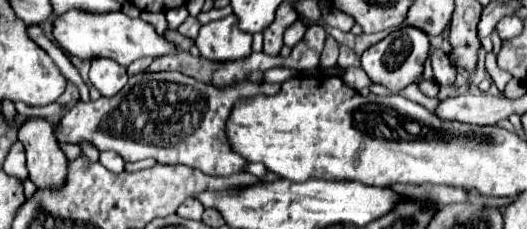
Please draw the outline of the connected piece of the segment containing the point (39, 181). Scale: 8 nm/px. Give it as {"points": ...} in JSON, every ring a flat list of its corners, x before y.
{"points":[[30,119,20,127,18,139,26,147,30,181,38,189,60,189,66,181,68,159,58,147,52,125,42,119]]}

